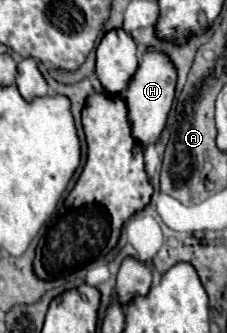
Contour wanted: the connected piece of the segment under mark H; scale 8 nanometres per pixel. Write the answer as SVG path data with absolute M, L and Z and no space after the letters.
M144 52L142 62L138 66L138 72L132 78L132 84L126 88L124 102L128 108L128 120L132 126L132 136L146 148L148 144L156 144L166 120L168 112L174 102L174 86L176 86L176 68L164 54L154 54L154 52Z

